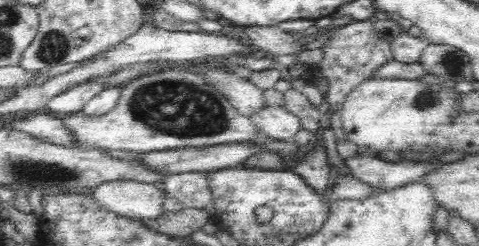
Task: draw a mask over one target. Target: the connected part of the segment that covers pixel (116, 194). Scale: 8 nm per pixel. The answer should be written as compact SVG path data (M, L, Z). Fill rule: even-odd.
M112 180L90 190L94 205L118 216L144 220L162 214L164 193L157 184L133 180Z

